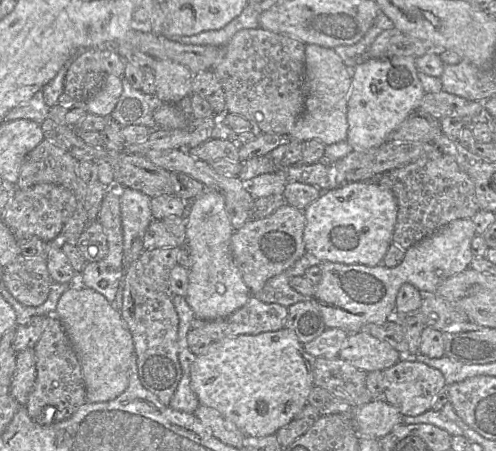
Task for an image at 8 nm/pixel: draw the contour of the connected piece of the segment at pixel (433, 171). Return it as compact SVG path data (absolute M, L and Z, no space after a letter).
M449 155L420 157L411 164L382 173L375 182L388 187L396 197L398 213L392 243L404 250L453 220L472 218L479 210L472 179Z

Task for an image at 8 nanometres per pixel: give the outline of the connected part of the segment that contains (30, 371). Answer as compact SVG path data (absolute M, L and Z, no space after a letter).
M25 349L16 356L16 368L10 385L10 394L24 406L36 379L36 360L34 350Z

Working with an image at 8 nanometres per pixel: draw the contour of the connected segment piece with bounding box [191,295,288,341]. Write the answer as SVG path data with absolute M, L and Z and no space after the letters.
M251 295L248 301L231 314L215 320L194 318L191 328L198 329L213 341L242 334L256 335L284 328L288 308L276 303L265 303Z

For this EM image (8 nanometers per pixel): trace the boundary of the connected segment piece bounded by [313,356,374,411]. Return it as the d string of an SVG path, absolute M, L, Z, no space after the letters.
M339 356L333 359L316 358L313 368L314 386L321 387L353 408L374 400L366 388L367 373Z

